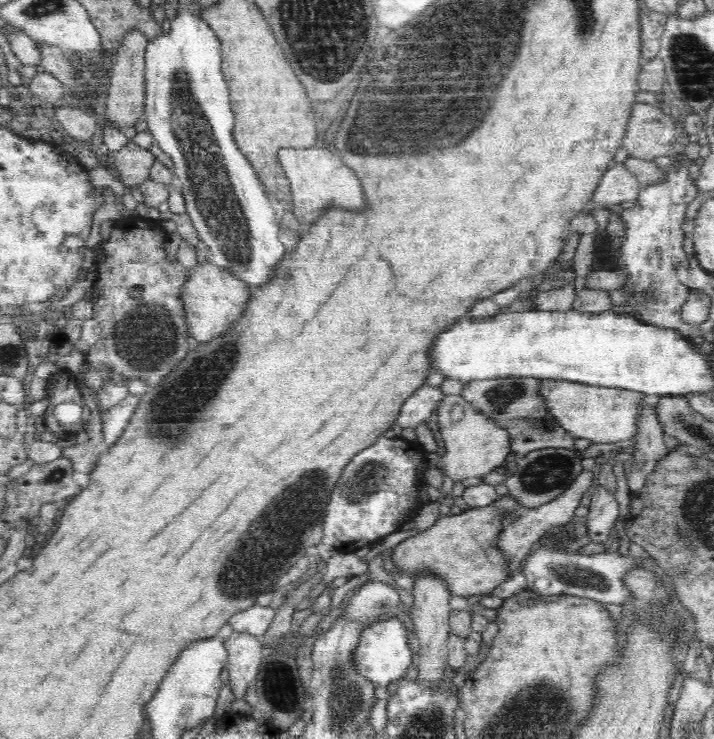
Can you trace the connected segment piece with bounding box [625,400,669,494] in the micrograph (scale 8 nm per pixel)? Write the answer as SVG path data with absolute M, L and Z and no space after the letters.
M644 400L638 416L638 434L634 436L632 466L625 475L631 494L644 488L652 470L664 456L668 456L669 450L664 444L663 436L664 431L657 414Z

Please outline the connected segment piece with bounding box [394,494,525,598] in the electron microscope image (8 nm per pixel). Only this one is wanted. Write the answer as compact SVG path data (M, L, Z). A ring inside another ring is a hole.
M509 494L499 497L491 505L477 509L469 509L460 514L440 516L435 524L415 536L411 536L396 545L394 550L394 564L404 568L406 572L432 572L438 576L444 585L448 585L448 592L453 596L471 597L474 595L486 595L492 593L496 586L506 582L508 576L508 566L510 561L502 555L502 549L496 545L498 534L505 529L504 520L506 515L513 514L519 516L525 508L514 500Z

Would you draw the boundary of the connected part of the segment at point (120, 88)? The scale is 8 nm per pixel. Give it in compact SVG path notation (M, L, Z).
M128 30L113 56L110 86L106 96L106 121L122 132L134 127L145 110L145 50L148 43L148 39L139 30Z

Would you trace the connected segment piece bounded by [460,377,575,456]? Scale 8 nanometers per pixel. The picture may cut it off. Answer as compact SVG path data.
M506 377L486 380L475 380L463 383L461 396L464 401L472 404L476 411L494 418L499 426L508 431L511 439L511 452L517 456L527 455L534 450L546 447L572 449L574 439L566 429L560 426L556 418L548 412L545 399L540 395L540 379L532 377Z

